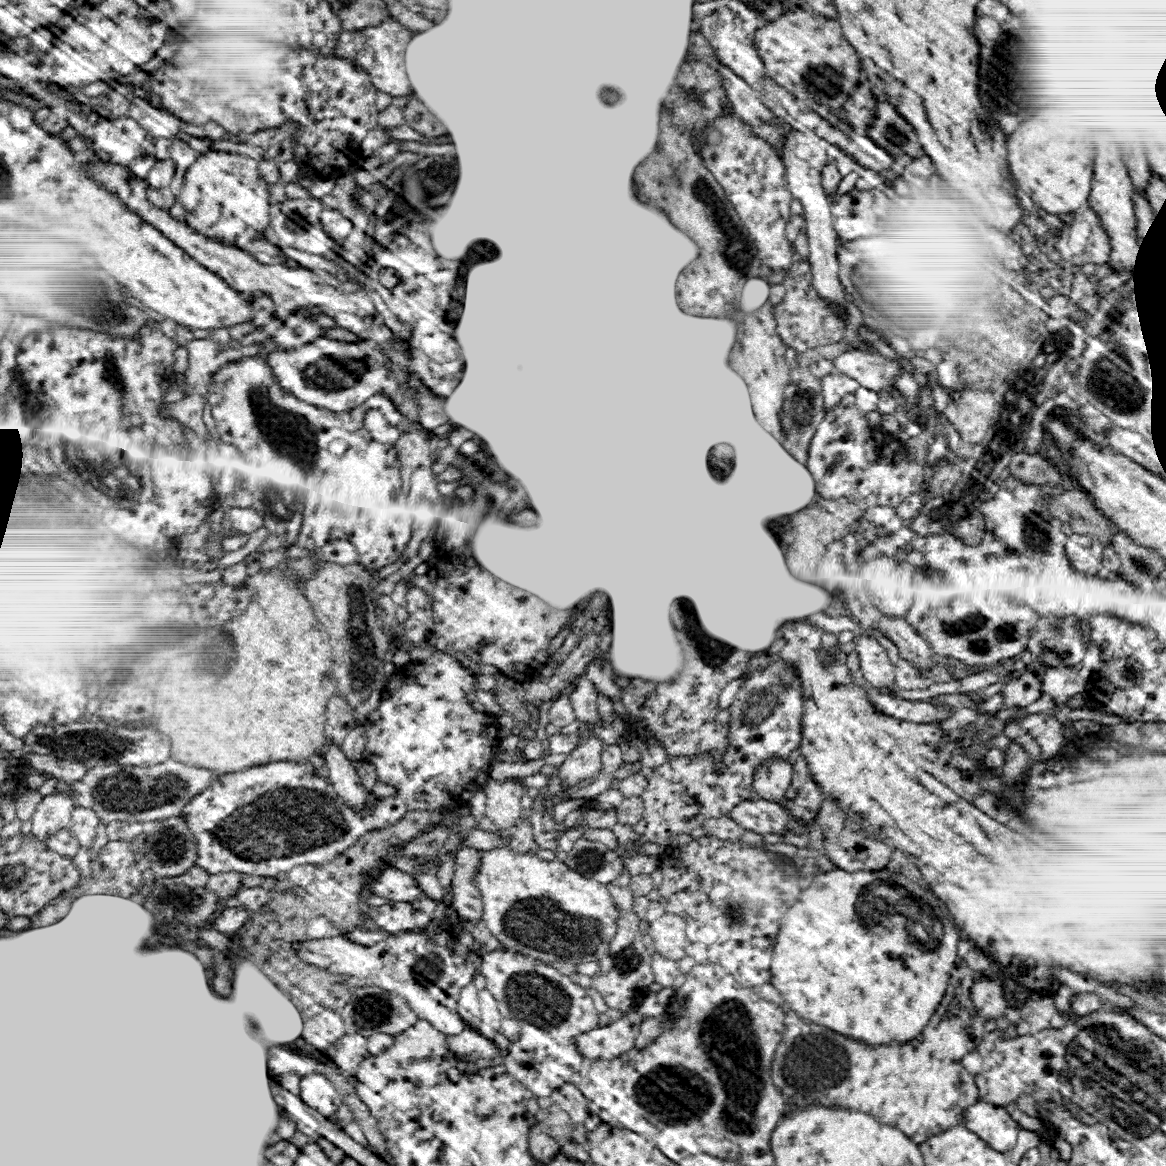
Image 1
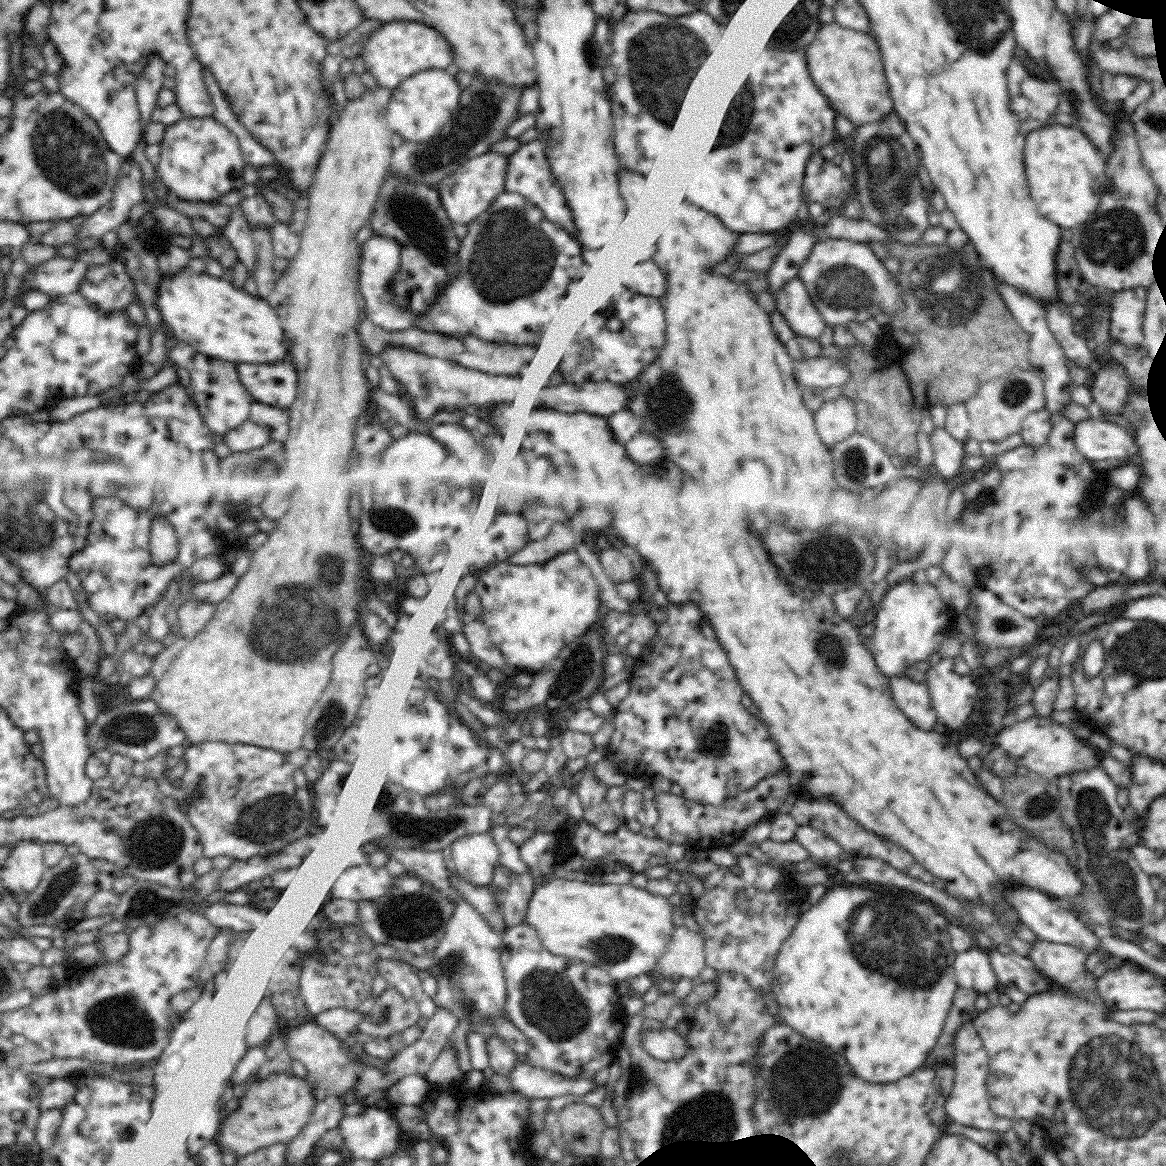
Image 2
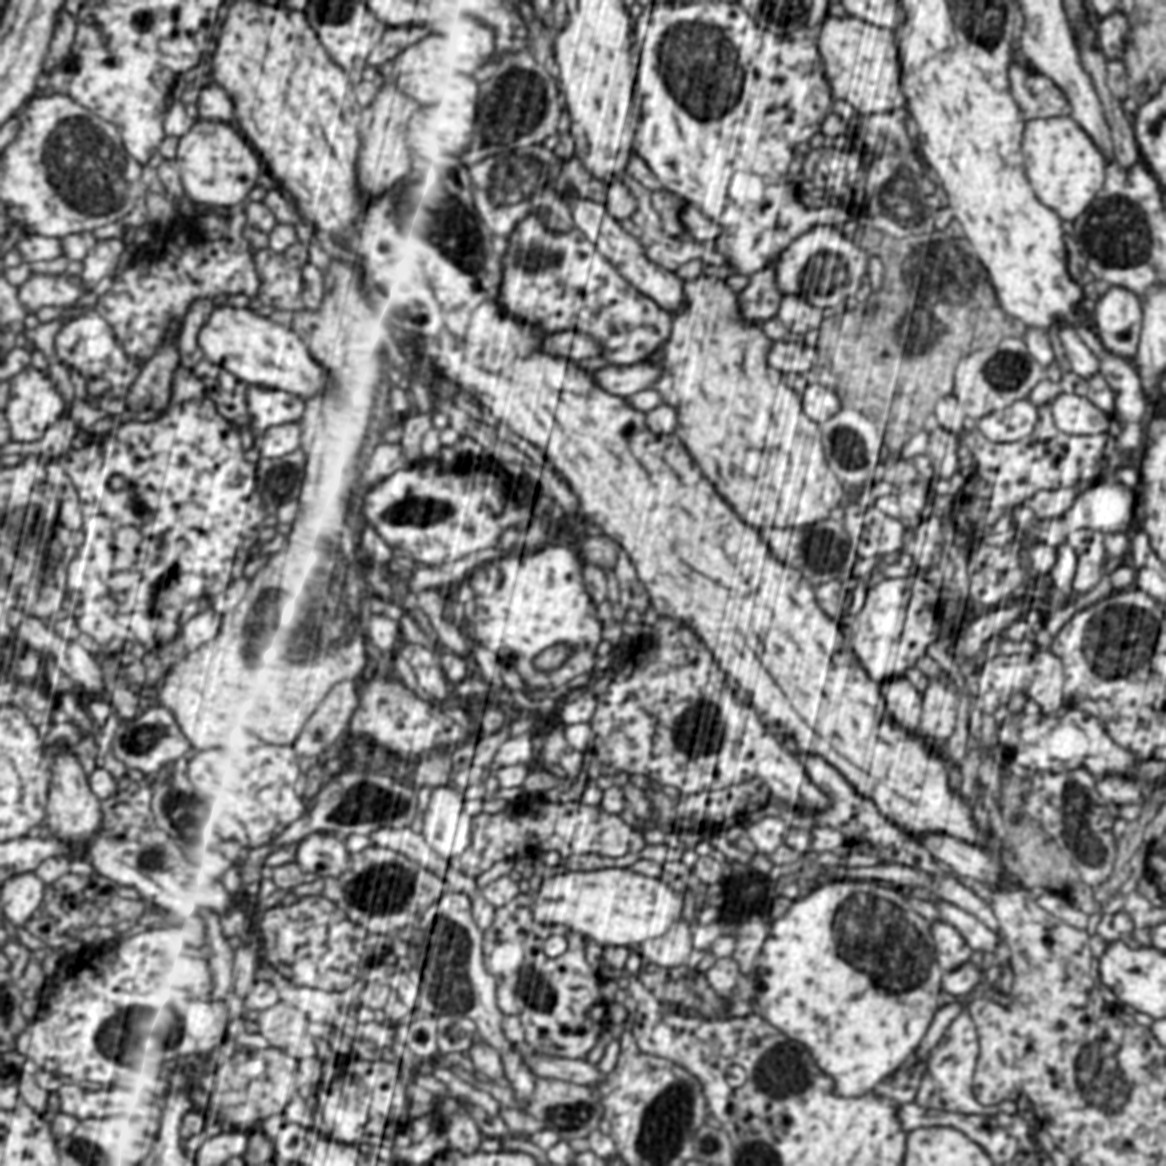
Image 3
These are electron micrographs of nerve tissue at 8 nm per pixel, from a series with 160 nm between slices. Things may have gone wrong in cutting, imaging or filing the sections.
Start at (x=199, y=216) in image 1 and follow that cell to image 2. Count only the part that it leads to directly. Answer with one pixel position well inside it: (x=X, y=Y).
(x=200, y=161)

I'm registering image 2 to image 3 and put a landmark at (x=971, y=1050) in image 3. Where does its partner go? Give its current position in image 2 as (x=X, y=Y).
(x=981, y=1062)

